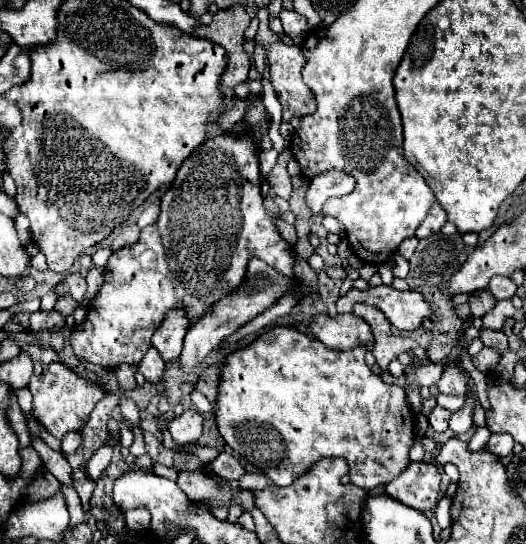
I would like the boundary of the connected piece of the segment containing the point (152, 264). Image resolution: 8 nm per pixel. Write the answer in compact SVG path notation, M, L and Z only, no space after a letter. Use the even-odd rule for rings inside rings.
M243 134L241 138L217 136L199 146L183 162L171 188L161 196L161 214L157 222L153 226L147 226L135 244L113 252L113 256L109 258L103 288L91 300L83 326L71 334L71 346L81 362L99 364L103 368L115 368L119 364L139 364L151 348L151 336L159 328L159 322L163 322L163 316L167 316L171 310L183 310L187 312L191 324L197 322L201 314L207 314L207 310L211 310L211 304L221 294L231 294L243 284L247 262L253 256L261 258L291 280L291 286L283 296L295 292L295 252L293 246L281 238L271 216L263 208L257 154L259 150L247 134ZM225 208L233 210L231 216L223 216Z

